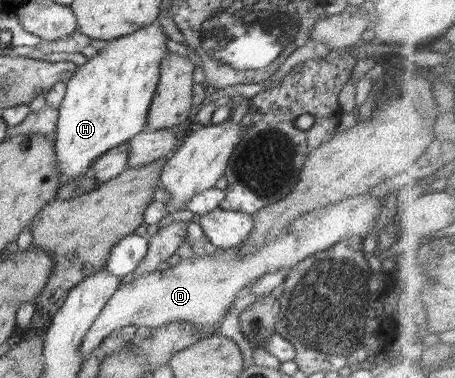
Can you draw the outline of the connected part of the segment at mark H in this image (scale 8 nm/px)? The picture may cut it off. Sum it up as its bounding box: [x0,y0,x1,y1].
[54,22,170,184]

